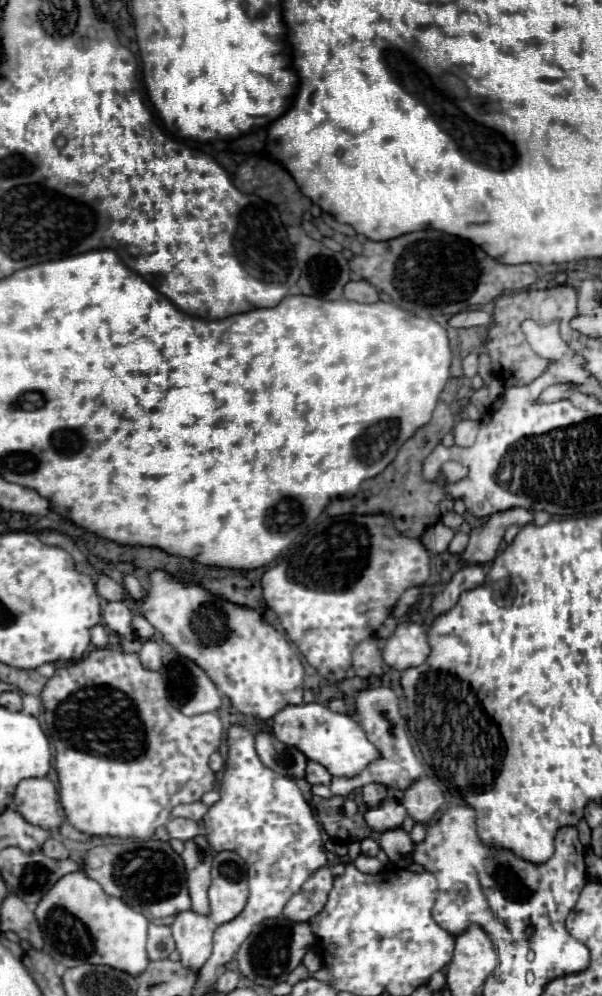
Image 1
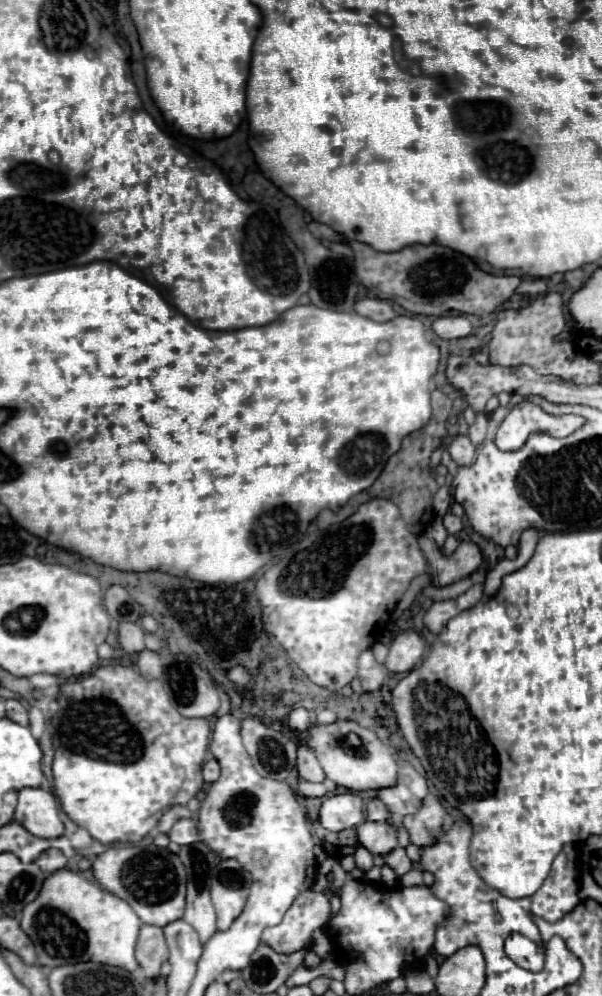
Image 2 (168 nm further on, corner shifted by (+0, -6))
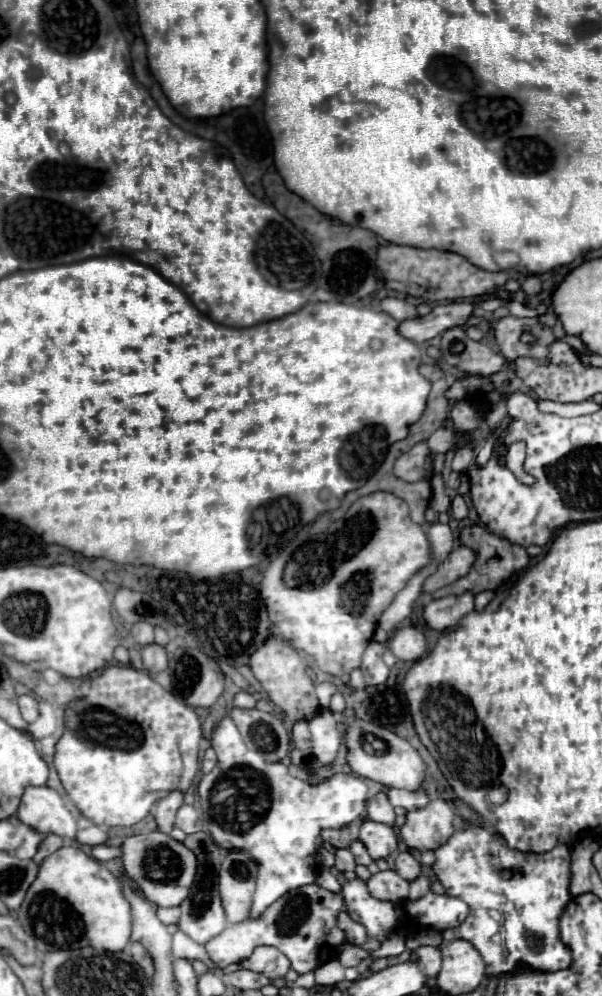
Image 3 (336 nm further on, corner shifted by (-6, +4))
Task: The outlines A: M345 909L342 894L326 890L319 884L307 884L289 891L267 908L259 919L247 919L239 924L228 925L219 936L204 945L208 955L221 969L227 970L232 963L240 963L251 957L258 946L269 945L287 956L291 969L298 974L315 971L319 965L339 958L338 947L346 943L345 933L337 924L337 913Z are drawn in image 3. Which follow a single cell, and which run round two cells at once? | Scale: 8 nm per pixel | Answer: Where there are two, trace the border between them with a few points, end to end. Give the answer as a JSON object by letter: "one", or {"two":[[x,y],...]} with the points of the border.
{"A":"one"}

